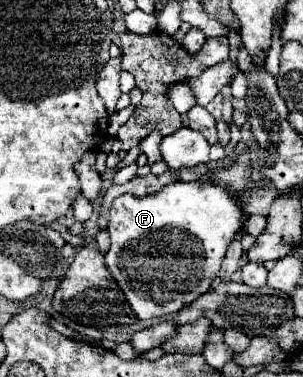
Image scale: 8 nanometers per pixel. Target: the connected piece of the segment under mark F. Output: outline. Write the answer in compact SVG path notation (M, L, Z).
M249 147L225 169L209 171L207 181L175 181L147 197L121 195L113 201L109 215L111 249L105 255L105 263L109 265L115 281L119 281L129 305L135 309L139 319L145 321L179 313L185 305L211 289L211 281L221 269L229 243L245 229L247 213L243 211L241 201L253 189L253 171Z

